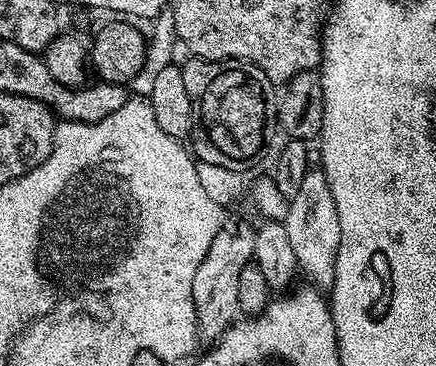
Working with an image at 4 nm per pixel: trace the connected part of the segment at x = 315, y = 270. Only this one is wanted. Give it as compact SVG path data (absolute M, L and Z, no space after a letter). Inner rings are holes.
M310 167L295 198L289 200L289 209L283 221L287 230L287 239L295 249L297 267L302 277L306 276L308 283L318 290L332 289L335 278L335 258L341 245L341 227L339 226L339 210L335 210L335 198L331 198L331 186L327 182L320 167Z

